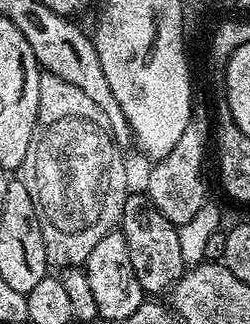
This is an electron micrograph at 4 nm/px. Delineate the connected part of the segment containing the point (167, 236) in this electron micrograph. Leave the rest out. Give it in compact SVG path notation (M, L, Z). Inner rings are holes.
M131 193L122 205L122 216L120 219L120 232L128 244L128 260L132 260L132 272L136 272L136 280L140 280L140 288L150 296L162 296L171 289L174 283L182 277L184 273L184 263L180 252L179 227L170 223L156 207L154 207L145 193Z

